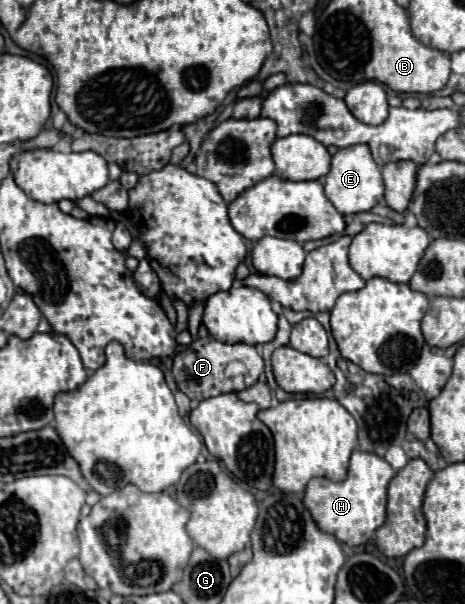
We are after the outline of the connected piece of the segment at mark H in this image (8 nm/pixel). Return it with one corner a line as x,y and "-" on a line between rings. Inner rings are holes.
354,451
350,457
348,477
344,481
312,479
304,493
304,505
310,509
314,521
324,533
334,535
338,541
358,547
372,539
374,531
386,523
388,483
396,471
376,453

